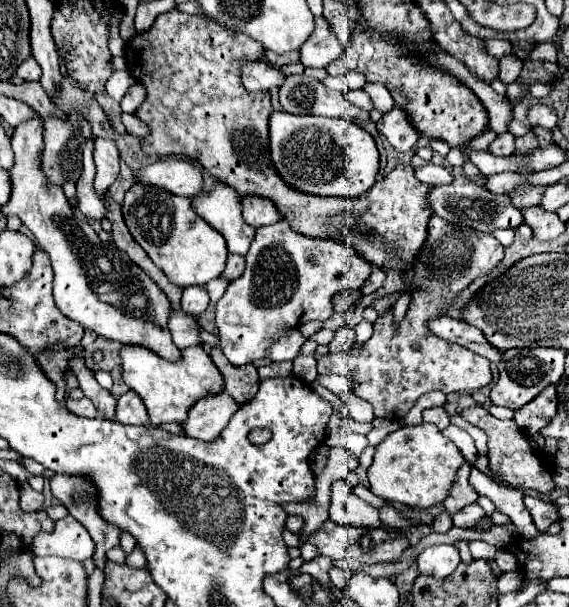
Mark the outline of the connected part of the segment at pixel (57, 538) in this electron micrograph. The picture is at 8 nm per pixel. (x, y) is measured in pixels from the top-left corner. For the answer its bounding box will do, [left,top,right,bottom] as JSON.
[30,514,94,562]

